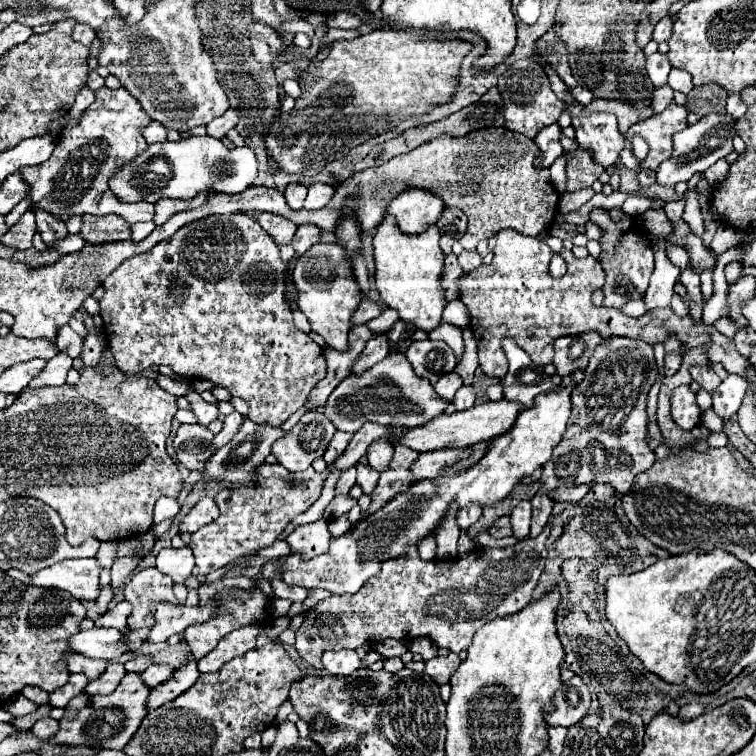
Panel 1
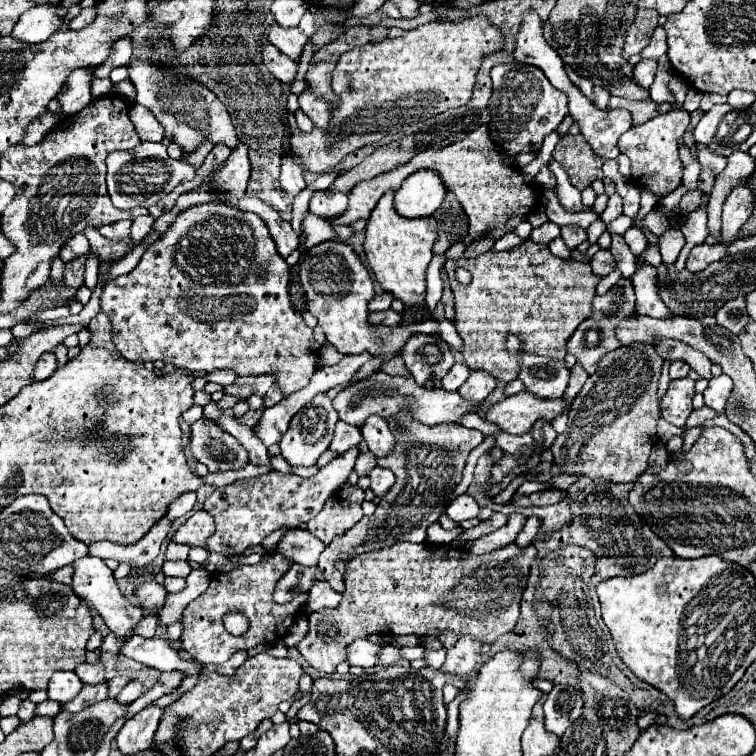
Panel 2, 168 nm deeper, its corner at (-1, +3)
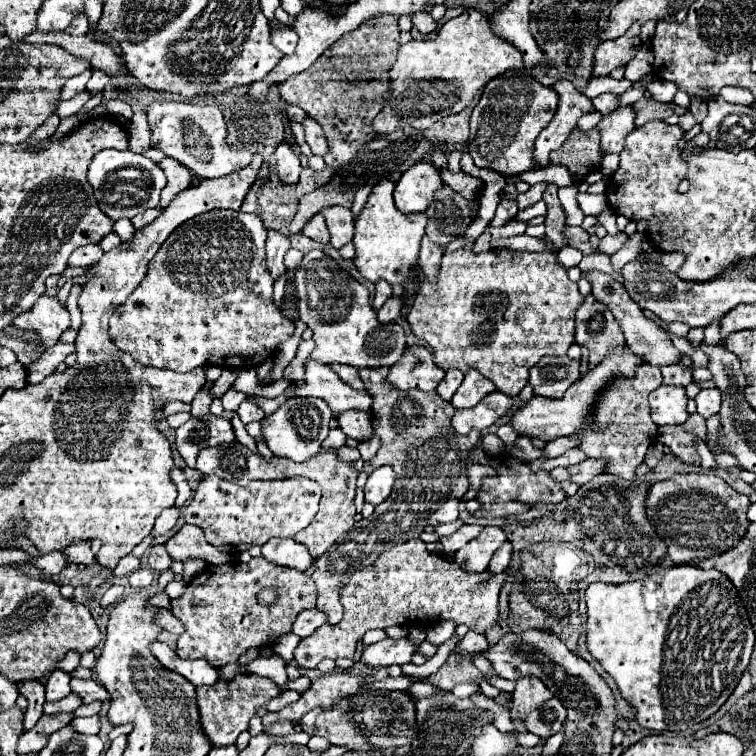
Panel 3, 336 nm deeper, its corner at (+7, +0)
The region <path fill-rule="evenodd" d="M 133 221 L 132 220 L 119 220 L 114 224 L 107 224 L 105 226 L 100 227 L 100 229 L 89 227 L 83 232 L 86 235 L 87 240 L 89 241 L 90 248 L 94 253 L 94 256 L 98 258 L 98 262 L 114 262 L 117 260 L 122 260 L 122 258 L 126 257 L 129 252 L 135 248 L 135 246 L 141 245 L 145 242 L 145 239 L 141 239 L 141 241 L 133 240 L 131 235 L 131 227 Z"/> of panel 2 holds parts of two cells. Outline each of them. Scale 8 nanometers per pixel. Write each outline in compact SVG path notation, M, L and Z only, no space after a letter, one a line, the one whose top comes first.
M119 220L117 223L100 227L98 232L109 240L120 240L122 237L131 235L132 224L132 220Z
M94 227L86 228L83 234L86 235L90 248L94 256L98 258L99 263L113 263L114 261L122 260L135 246L139 246L145 242L144 238L141 241L133 240L132 235L122 237L120 240L109 240L109 238L104 238L98 232L98 229Z

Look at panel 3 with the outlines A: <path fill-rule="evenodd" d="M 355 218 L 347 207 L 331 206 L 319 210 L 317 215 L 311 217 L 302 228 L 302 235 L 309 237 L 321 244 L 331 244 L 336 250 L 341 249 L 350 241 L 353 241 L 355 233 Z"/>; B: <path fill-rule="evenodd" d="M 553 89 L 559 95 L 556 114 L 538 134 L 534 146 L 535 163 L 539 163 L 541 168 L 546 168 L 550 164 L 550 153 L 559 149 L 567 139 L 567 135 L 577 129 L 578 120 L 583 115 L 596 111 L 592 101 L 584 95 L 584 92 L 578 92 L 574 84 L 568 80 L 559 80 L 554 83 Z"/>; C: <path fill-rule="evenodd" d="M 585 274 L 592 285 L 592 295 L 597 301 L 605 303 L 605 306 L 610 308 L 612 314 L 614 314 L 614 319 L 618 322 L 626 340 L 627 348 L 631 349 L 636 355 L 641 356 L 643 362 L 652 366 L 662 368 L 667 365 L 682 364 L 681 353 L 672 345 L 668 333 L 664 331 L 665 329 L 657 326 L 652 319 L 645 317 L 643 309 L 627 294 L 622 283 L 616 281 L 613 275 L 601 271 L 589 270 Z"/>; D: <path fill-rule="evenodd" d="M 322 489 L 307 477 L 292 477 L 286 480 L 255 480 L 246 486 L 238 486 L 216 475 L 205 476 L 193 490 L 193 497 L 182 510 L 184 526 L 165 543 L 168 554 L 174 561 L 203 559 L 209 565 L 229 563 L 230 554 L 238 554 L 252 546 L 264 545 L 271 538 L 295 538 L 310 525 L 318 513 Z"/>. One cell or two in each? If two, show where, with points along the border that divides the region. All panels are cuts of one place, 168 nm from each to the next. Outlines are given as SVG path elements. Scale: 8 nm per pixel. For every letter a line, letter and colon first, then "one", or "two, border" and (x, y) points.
A: two, border (319, 211), (323, 216), (330, 235), (329, 243)
B: one
C: one
D: two, border (186, 524), (190, 523), (198, 526), (202, 530), (207, 542), (229, 554)

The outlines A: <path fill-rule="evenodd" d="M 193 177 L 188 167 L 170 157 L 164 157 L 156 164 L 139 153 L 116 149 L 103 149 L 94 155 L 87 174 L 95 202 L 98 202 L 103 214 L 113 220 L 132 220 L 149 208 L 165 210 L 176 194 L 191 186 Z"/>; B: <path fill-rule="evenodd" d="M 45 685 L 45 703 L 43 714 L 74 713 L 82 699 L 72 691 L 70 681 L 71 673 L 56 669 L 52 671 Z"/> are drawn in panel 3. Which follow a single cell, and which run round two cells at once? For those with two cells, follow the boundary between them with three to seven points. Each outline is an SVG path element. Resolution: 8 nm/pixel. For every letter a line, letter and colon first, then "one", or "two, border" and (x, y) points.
A: two, border (159, 164), (166, 181), (160, 191), (157, 207)
B: two, border (72, 692), (59, 700), (45, 702)

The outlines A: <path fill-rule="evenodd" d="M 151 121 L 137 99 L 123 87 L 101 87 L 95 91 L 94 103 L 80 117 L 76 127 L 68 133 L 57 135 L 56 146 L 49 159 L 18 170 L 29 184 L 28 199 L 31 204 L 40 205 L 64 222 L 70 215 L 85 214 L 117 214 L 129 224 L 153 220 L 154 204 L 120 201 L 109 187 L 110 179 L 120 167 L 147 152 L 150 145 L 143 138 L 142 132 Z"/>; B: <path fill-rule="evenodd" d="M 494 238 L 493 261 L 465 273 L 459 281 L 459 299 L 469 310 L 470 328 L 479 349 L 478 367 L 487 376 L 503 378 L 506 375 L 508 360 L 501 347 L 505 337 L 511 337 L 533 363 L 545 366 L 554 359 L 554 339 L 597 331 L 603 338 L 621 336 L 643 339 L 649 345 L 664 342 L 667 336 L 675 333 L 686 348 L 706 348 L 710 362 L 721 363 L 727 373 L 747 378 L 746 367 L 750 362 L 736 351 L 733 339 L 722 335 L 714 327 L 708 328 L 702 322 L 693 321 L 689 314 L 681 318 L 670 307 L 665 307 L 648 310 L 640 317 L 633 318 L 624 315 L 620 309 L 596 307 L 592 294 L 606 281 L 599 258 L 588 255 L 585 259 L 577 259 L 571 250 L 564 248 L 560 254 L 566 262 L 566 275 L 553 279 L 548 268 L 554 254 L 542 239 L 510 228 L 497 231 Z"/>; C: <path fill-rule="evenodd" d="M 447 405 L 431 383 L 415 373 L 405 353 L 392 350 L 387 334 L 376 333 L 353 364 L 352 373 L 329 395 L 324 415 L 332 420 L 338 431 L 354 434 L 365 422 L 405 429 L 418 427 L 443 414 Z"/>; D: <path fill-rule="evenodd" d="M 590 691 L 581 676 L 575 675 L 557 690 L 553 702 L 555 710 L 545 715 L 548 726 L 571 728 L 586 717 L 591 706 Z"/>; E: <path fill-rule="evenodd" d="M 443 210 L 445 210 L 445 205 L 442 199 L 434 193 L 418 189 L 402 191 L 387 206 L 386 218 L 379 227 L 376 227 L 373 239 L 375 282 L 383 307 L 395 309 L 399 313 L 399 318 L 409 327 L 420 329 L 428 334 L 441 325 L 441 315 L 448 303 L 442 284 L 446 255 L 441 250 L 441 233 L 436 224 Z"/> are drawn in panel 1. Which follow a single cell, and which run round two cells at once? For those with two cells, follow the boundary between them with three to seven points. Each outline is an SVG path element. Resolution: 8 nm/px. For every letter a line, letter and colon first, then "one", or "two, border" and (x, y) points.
A: one
B: one
C: two, border (392, 350), (360, 373), (352, 372)
D: one
E: two, border (386, 214), (389, 214), (396, 226), (407, 234), (419, 234), (429, 225), (436, 224)

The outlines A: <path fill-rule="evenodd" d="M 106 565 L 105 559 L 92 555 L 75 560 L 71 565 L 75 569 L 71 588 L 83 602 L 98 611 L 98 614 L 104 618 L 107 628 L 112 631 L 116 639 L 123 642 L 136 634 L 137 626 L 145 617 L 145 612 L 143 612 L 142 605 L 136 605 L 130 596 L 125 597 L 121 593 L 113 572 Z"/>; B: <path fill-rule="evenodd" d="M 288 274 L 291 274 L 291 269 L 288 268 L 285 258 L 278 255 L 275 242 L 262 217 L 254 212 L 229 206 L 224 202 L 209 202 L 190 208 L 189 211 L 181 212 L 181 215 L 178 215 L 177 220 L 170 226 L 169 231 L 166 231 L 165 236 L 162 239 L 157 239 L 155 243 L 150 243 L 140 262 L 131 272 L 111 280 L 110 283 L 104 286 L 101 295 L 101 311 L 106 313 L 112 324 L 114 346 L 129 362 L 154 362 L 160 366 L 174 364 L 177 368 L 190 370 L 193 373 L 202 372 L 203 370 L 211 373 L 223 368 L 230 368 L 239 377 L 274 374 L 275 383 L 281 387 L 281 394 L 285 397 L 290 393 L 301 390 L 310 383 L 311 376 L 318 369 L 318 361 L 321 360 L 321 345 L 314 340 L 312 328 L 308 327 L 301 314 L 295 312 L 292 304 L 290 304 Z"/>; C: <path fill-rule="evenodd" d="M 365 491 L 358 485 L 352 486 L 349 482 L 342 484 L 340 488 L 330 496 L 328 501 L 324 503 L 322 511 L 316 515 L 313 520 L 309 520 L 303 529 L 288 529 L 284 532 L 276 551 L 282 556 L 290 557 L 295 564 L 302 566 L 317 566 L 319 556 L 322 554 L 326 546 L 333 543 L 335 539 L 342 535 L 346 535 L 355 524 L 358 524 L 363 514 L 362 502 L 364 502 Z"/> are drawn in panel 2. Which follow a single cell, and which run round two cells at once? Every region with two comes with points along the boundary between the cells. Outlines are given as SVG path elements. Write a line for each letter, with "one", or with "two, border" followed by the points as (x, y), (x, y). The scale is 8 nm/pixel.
A: one
B: one
C: two, border (304, 529), (307, 529), (325, 546)

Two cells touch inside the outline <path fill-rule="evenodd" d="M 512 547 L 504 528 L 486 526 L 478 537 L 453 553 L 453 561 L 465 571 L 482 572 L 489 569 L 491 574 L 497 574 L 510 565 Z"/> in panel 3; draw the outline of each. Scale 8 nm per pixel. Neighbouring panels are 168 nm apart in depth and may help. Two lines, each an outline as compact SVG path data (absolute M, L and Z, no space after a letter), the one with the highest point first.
M486 526L478 537L453 553L453 561L465 571L482 572L488 568L492 556L506 540L504 528Z
M506 540L506 543L503 543L496 553L494 553L487 568L491 571L491 574L497 574L507 570L508 565L512 561L512 547L512 543Z

